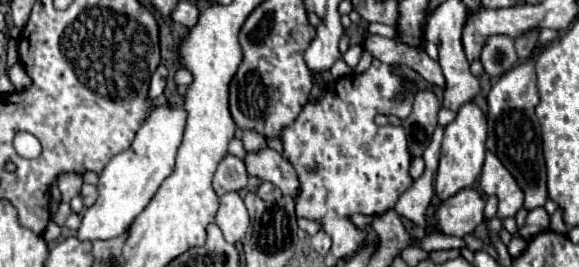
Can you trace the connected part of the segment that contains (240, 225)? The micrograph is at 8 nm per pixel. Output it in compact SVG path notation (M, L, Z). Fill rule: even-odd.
M231 191L221 197L221 205L219 205L215 223L223 231L223 235L229 243L239 243L245 237L247 227L249 227L249 215L247 215L247 209L245 209L239 193Z

